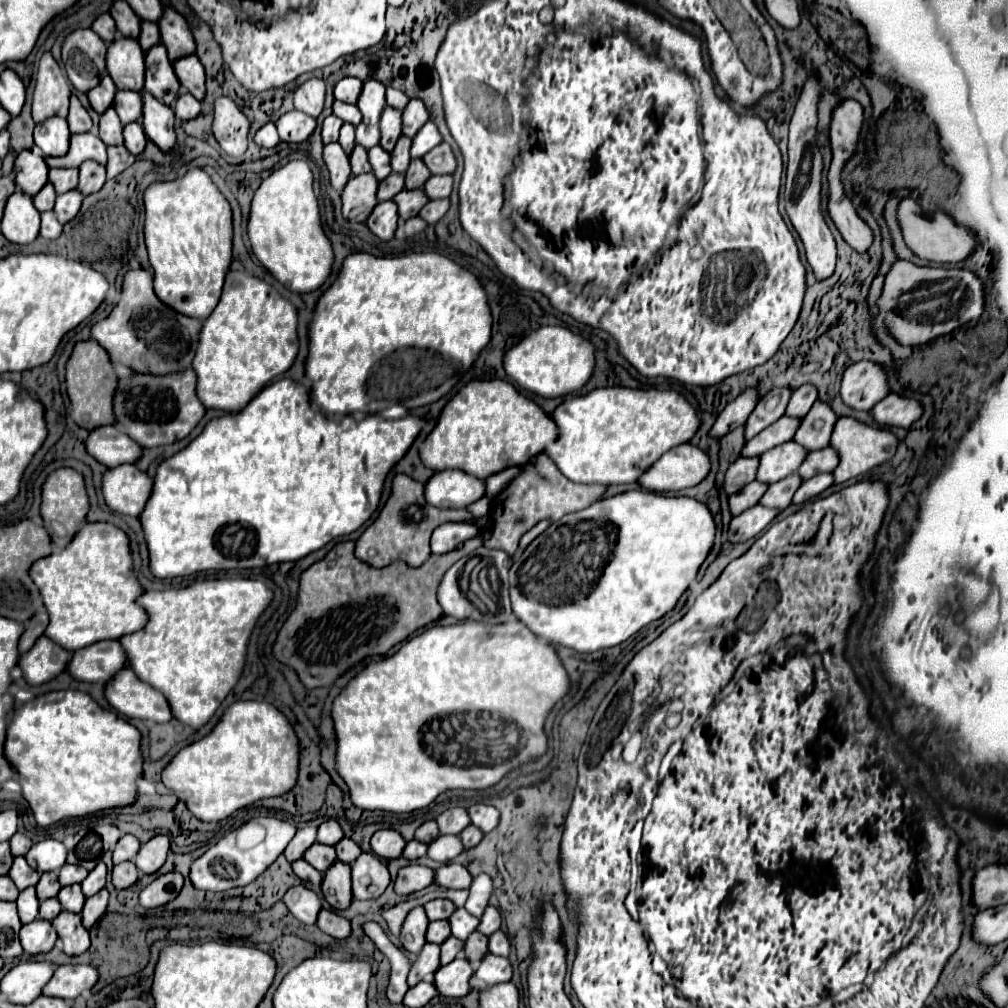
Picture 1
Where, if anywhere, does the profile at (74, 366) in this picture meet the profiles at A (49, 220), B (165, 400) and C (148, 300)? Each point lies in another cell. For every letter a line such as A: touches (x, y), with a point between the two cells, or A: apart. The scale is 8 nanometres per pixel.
A: apart
B: touches (111, 400)
C: touches (103, 348)

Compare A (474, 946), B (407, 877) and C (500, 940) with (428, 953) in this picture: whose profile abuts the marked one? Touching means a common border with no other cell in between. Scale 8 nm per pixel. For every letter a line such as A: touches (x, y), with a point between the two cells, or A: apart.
A: apart
B: apart
C: apart

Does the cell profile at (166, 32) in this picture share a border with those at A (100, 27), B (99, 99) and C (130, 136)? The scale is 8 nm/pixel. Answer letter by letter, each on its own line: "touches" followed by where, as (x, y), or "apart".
A: apart
B: apart
C: apart

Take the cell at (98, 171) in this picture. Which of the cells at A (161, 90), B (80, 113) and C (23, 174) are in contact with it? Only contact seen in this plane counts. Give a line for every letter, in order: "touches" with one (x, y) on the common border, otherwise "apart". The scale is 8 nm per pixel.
A: apart
B: apart
C: apart

